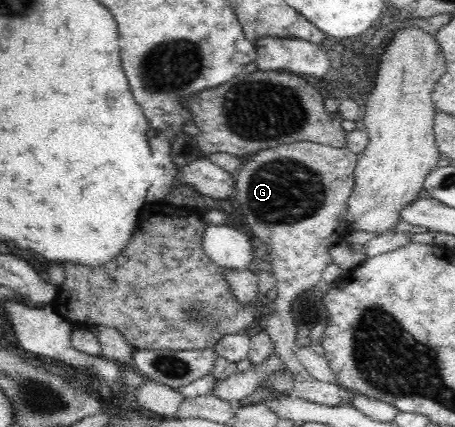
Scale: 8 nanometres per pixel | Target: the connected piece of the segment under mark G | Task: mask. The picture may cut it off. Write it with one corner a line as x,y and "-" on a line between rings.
309,141
292,142
275,148
268,148
256,152
245,160
241,168
235,173
237,183
237,199
242,207
244,221
248,223
248,229
252,237
258,243
266,245
270,252
268,259
273,266
271,272
276,279
278,297
269,306
274,310
267,319
266,332
274,342
275,353
280,356
286,367
286,372
294,381
293,393
301,398
314,403
335,406
342,401
340,391
342,387
337,384
320,382
296,359
297,327
292,320
292,304
295,299
303,295
309,289
313,289
320,280
326,268
333,263
330,256
330,247
336,246
344,240
344,234
336,237
334,233
340,227
340,221
348,217
348,199
352,195
352,189
356,185
354,173
359,154
350,151
347,147
332,147
321,143

